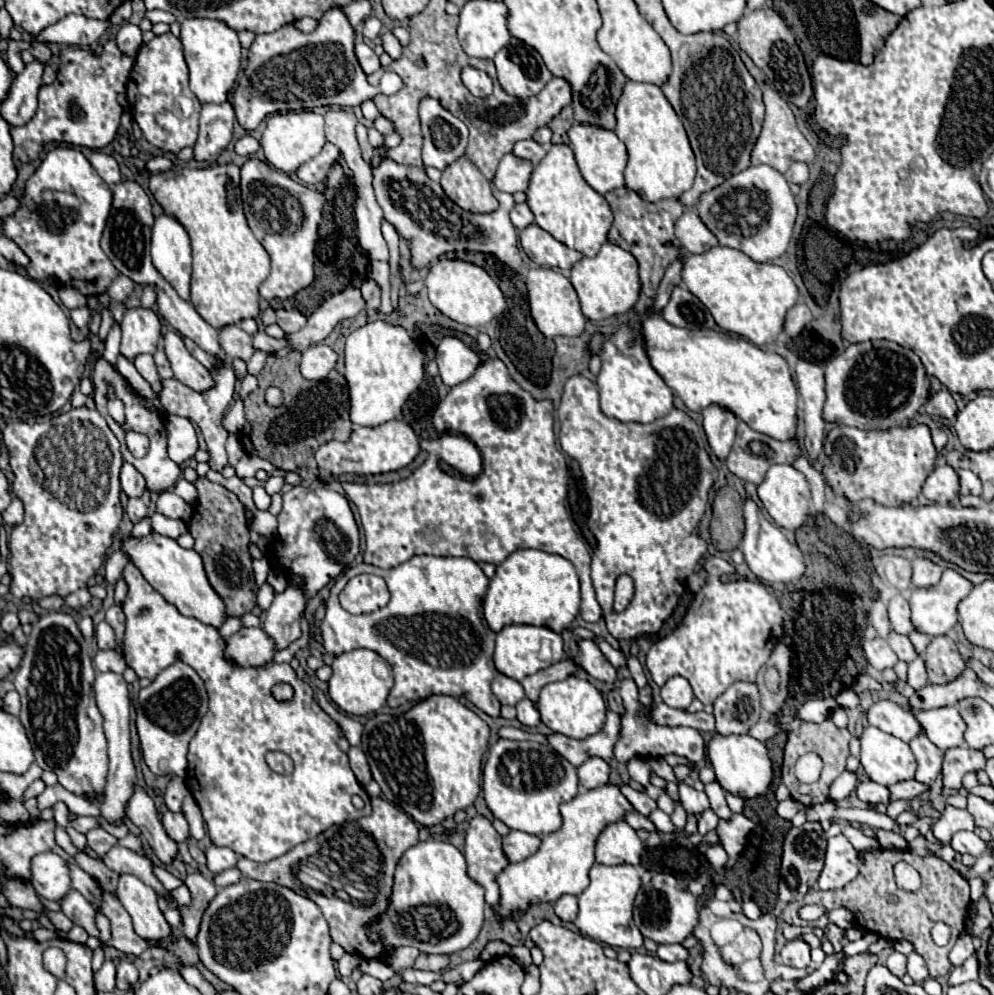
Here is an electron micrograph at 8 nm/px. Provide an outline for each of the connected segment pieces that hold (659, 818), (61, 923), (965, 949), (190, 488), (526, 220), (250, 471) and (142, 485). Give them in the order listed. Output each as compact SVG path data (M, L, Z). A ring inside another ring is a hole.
M660 810L652 812L648 818L650 818L650 820L656 824L656 828L658 828L658 831L660 832L671 833L677 830L672 823L670 816L664 816L664 812L660 812Z
M48 910L48 920L52 922L52 926L56 928L56 930L60 930L60 932L68 932L74 924L70 922L70 918L66 918L62 912L52 912L52 910Z
M964 932L958 937L950 951L949 960L953 966L961 966L973 953L975 953L975 948L972 938L968 933Z
M180 478L178 482L176 482L176 486L174 486L174 492L178 494L178 496L182 496L188 504L196 504L196 498L198 498L198 492L196 492L196 486L192 484L192 482L188 482L186 478Z
M528 202L516 204L516 206L512 208L512 212L510 212L510 220L512 220L512 224L514 224L516 228L520 228L520 230L526 228L526 226L530 226L530 224L534 222L534 214L532 214Z
M244 454L244 456L238 460L238 464L234 466L238 478L254 476L258 468L264 468L268 474L280 474L280 470L278 470L276 466L272 466L268 460L262 460L262 458L258 458L258 456L250 456L250 454Z
M124 464L122 472L120 472L120 482L122 482L122 490L126 492L128 498L140 498L146 492L146 482L142 478L142 474L138 474L138 470L134 470L134 466Z

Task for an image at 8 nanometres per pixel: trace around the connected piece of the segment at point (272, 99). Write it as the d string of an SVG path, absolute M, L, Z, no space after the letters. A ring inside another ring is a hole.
M340 8L328 10L318 28L310 34L286 24L276 32L258 34L250 46L248 66L234 90L234 112L244 130L254 130L268 114L288 108L318 106L360 106L380 90L366 80L356 54L354 30Z

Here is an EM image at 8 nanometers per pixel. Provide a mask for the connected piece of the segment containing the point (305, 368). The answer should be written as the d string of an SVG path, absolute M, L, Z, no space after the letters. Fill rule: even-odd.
M314 344L306 352L302 352L300 370L308 380L322 380L336 366L336 352L326 344Z

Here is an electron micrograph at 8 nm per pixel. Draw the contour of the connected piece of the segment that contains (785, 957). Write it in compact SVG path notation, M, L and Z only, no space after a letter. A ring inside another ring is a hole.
M790 940L780 950L780 960L786 966L806 968L810 964L810 944L804 940Z

